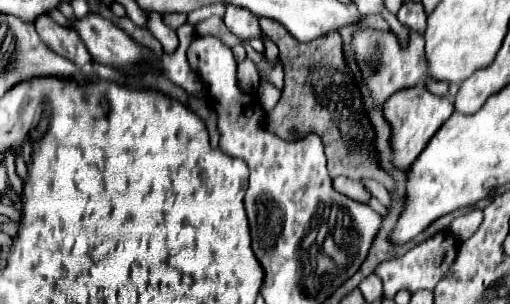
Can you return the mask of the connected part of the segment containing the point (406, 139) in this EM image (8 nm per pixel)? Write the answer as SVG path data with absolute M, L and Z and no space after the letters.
M416 85L412 89L404 89L400 93L394 93L386 103L384 103L384 119L388 121L392 135L390 135L390 147L392 147L392 163L398 169L408 169L414 159L422 153L430 137L442 127L442 123L452 115L454 107L448 99L432 95L426 87Z

